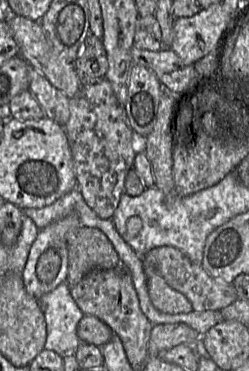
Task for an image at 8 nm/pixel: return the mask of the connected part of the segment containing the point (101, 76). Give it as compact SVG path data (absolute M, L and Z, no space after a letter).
M89 33L82 52L73 64L81 87L104 80L108 71L108 59L102 39Z

